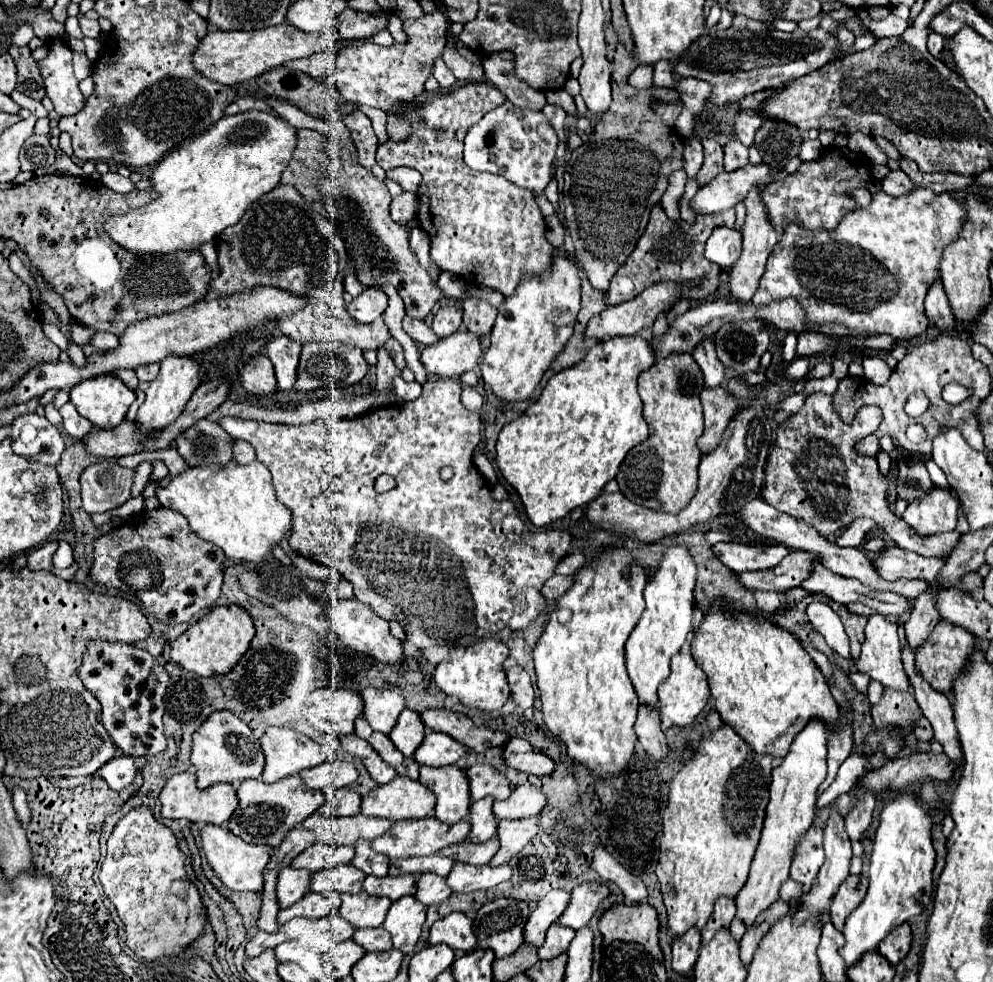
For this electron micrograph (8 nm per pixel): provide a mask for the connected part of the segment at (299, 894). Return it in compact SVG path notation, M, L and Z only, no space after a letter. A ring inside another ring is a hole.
M291 866L279 872L277 898L281 908L289 908L309 892L309 870L295 870Z

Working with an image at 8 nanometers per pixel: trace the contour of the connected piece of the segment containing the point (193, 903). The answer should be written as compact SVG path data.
M135 808L115 824L111 836L107 838L107 856L101 866L99 880L107 898L117 908L117 914L127 932L127 946L131 946L137 958L155 960L159 956L179 954L203 932L207 914L195 884L187 878L185 854L179 850L179 842L173 830L161 824L149 808Z

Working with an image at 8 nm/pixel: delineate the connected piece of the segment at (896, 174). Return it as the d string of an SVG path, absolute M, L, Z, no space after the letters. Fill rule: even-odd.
M891 170L883 180L881 180L881 190L891 194L891 196L901 196L913 190L911 180L907 178L907 174L903 174L903 170Z

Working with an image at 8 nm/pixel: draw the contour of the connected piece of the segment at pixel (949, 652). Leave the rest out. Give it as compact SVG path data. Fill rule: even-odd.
M941 620L933 632L929 634L927 642L923 642L915 654L917 654L917 670L919 674L923 674L923 678L927 678L927 682L939 690L939 692L951 692L951 682L955 680L955 676L959 674L959 670L963 668L963 664L967 662L971 650L975 644L975 636L967 630L963 630L961 626L949 624L945 620Z

